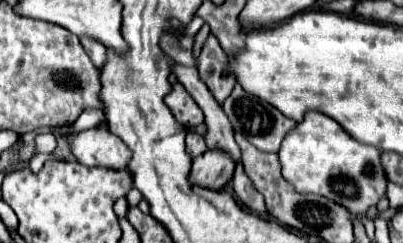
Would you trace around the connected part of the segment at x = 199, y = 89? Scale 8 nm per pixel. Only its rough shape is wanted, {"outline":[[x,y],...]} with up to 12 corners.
{"outline":[[176,63],[172,73],[206,117],[206,147],[238,163],[232,125],[196,67]]}

